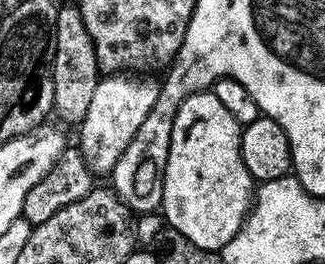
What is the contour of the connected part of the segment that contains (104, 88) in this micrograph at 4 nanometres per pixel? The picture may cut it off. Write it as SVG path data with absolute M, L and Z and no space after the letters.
M122 74L100 78L93 101L89 101L89 113L85 113L83 122L78 124L77 146L88 170L96 176L106 176L114 171L125 149L129 149L129 141L133 141L137 129L141 129L141 121L149 117L149 109L153 109L157 101L159 87L151 83L138 83L135 79L138 78L124 77Z

